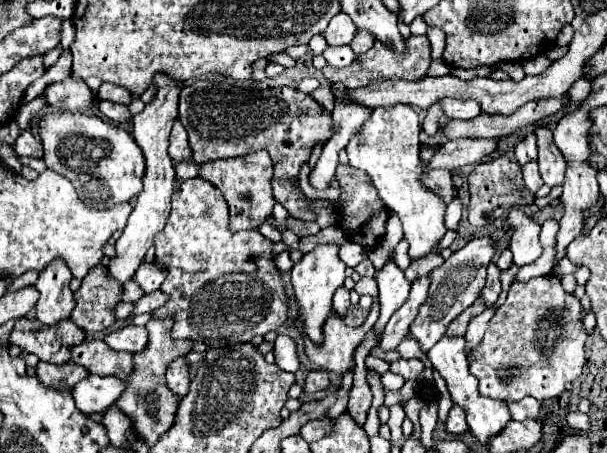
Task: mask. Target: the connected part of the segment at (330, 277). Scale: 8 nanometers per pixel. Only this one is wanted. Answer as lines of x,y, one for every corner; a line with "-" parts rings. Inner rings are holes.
318,244
314,250
302,256
300,262
294,264
292,268
292,286
294,286
294,296
300,306
298,322
296,326
300,332
306,332
310,340
320,342
322,340
322,324
332,310
332,294
338,286
344,284
344,270
346,264
338,256
338,244

